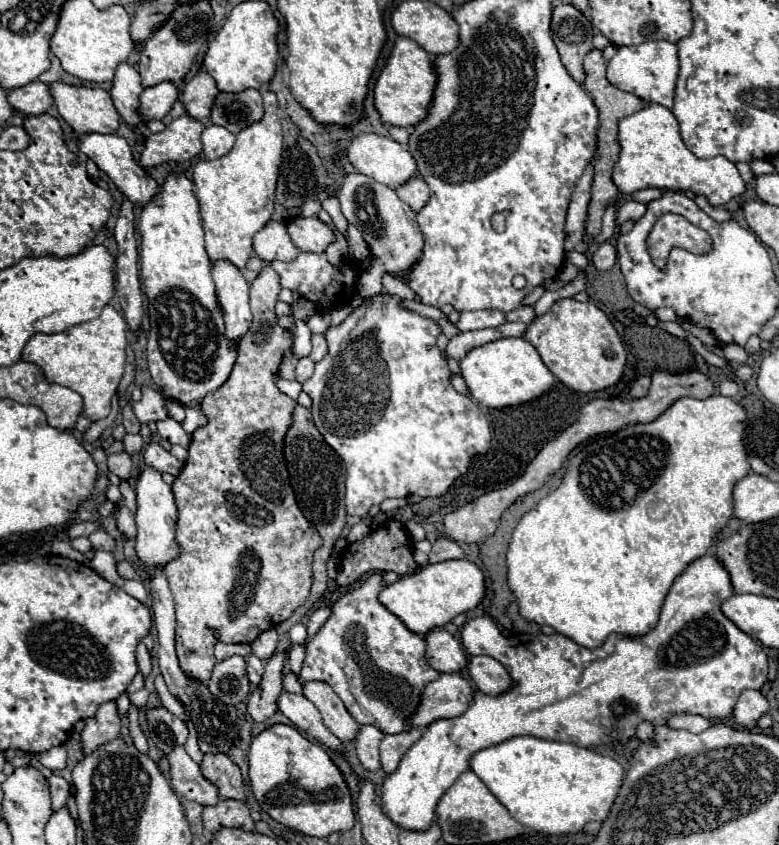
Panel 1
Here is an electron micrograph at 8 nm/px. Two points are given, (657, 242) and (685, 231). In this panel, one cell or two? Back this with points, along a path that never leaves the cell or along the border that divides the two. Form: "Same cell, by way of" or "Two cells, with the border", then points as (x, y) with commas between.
Same cell, by way of (657, 244), (674, 238)

